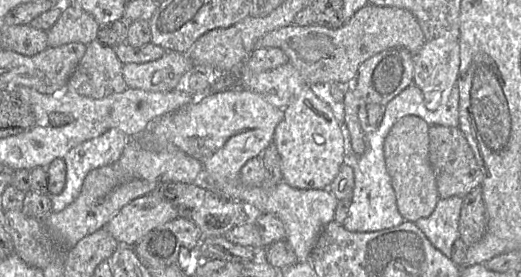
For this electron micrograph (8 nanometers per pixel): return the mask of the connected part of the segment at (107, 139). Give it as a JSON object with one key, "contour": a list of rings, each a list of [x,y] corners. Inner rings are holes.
{"contour":[[[108,129],[100,136],[72,148],[63,158],[66,163],[66,183],[63,191],[50,196],[52,212],[60,212],[76,200],[87,174],[116,162],[129,137],[119,129]]]}

